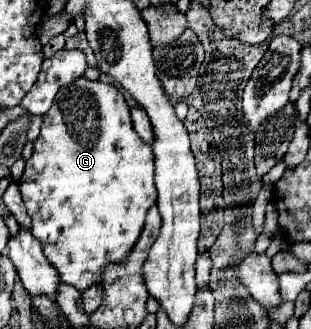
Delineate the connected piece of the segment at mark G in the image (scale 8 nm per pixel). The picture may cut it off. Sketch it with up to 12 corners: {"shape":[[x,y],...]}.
{"shape":[[77,78],[19,180],[33,236],[85,290],[157,200],[123,94]]}

